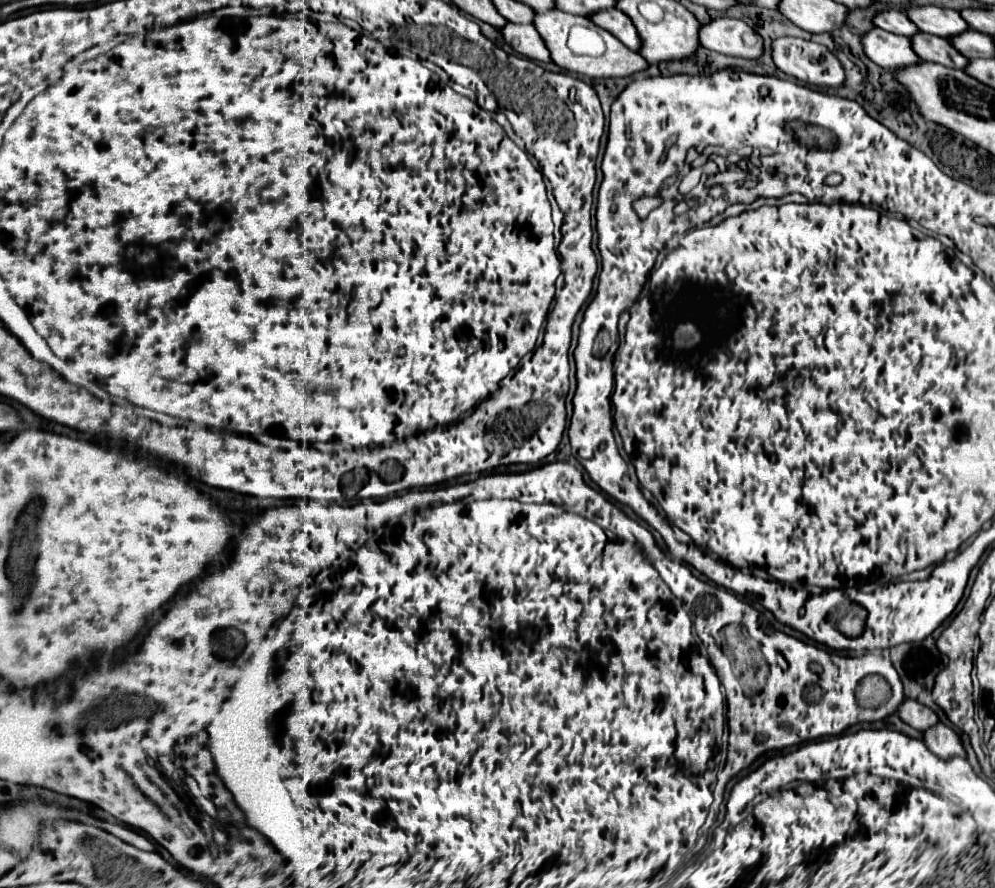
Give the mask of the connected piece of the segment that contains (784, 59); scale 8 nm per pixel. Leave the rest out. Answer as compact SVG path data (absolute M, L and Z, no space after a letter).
M778 37L772 41L772 61L786 75L806 85L840 87L844 69L840 61L824 47L798 37Z

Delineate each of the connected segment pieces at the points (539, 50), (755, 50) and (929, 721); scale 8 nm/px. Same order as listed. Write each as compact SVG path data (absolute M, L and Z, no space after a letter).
M506 23L500 29L500 35L520 55L524 55L524 57L528 57L532 61L542 61L542 63L550 61L550 53L548 53L546 45L542 43L540 35L534 31L532 25Z
M716 17L700 27L698 41L710 51L722 55L758 59L762 55L762 37L742 19Z
M904 699L896 713L904 723L916 727L918 731L924 731L926 727L932 727L934 723L938 723L936 713L932 709L928 709L926 705L920 705L914 699Z

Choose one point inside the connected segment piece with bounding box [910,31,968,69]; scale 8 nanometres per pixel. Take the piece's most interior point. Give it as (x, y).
(936, 49)

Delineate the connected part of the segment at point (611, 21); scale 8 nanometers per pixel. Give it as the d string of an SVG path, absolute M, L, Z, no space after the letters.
M602 9L602 11L594 13L594 15L590 15L588 19L596 27L602 27L602 29L610 31L628 49L632 49L632 51L638 51L640 49L638 33L634 31L634 25L630 23L630 19L626 19L626 15L622 15L622 11L618 11L618 9Z

